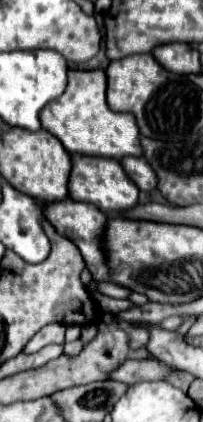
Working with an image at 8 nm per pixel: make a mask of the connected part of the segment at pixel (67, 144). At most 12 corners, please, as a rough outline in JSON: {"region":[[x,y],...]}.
{"region":[[68,70],[40,112],[70,154],[142,156],[132,114],[106,104],[104,70]]}

